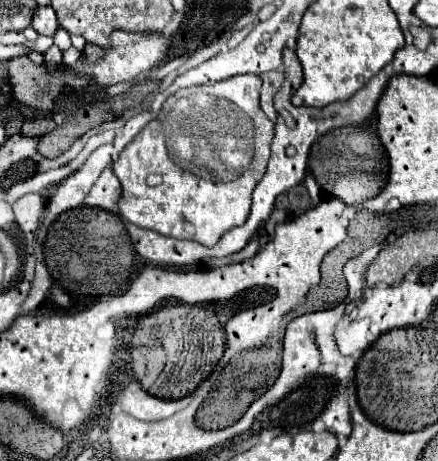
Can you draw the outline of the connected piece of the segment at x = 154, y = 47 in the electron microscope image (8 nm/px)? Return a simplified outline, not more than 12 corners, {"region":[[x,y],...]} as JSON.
{"region":[[111,35],[105,57],[83,57],[71,73],[91,75],[99,87],[131,81],[163,65],[171,37]]}

